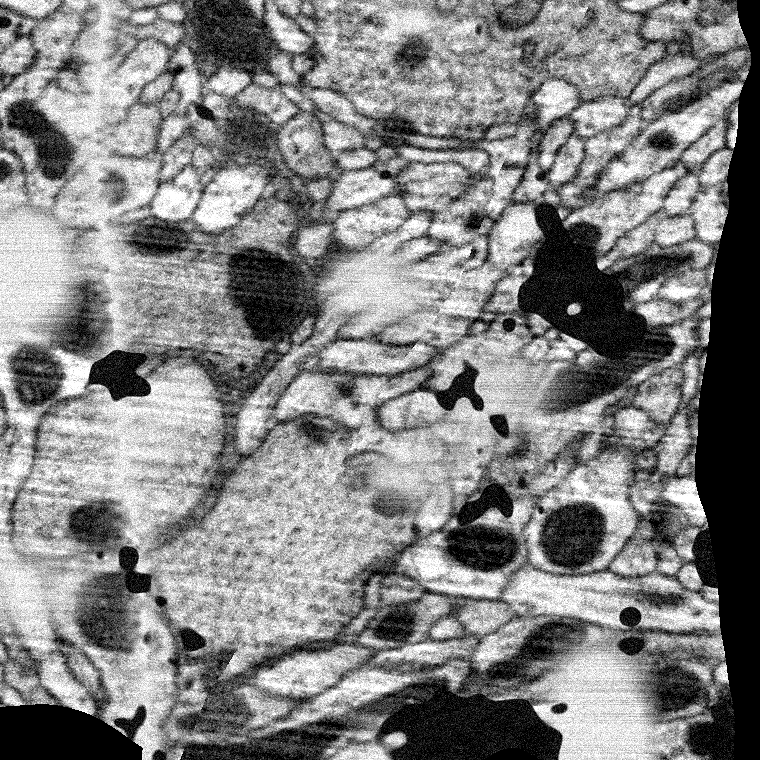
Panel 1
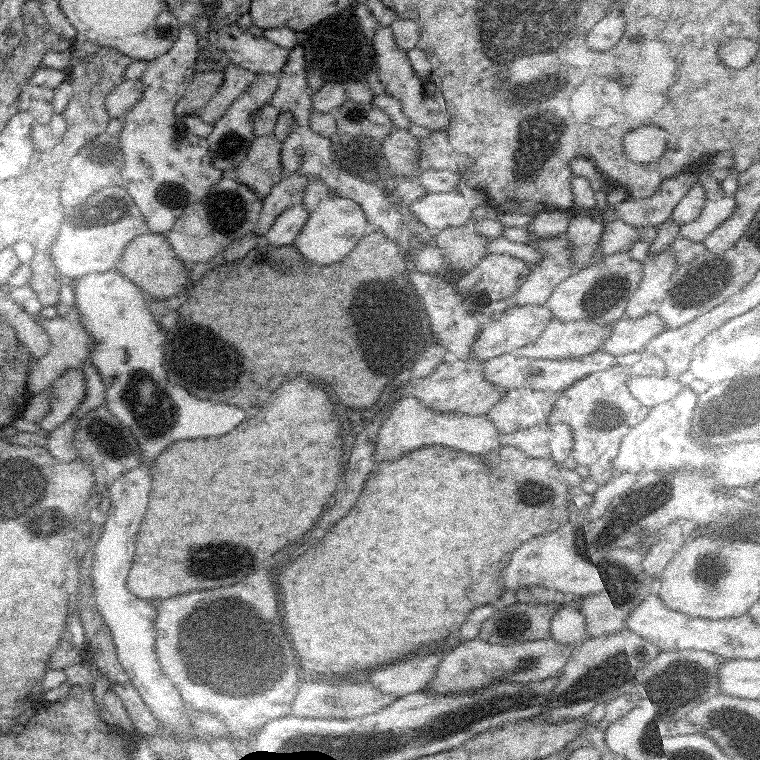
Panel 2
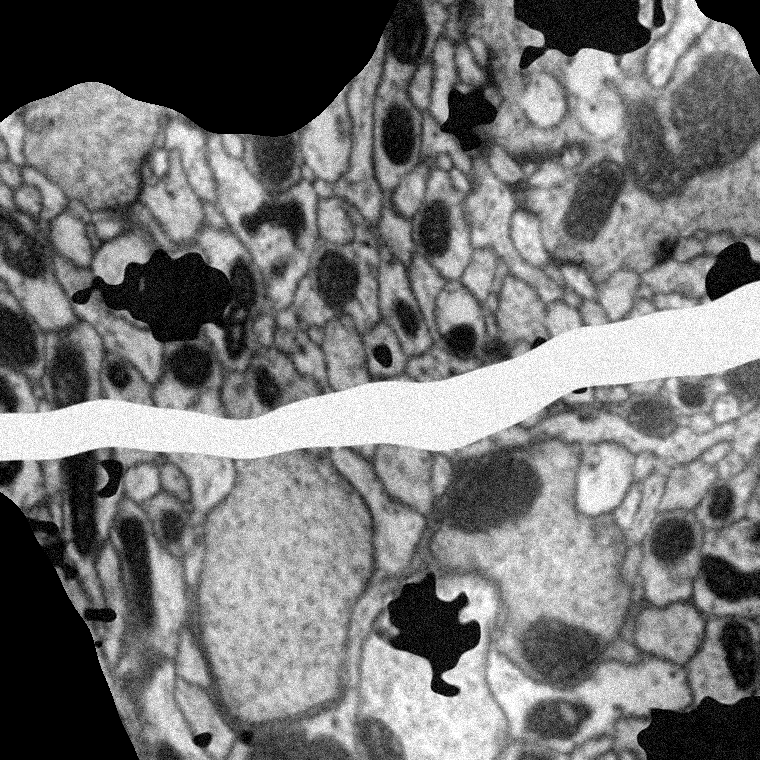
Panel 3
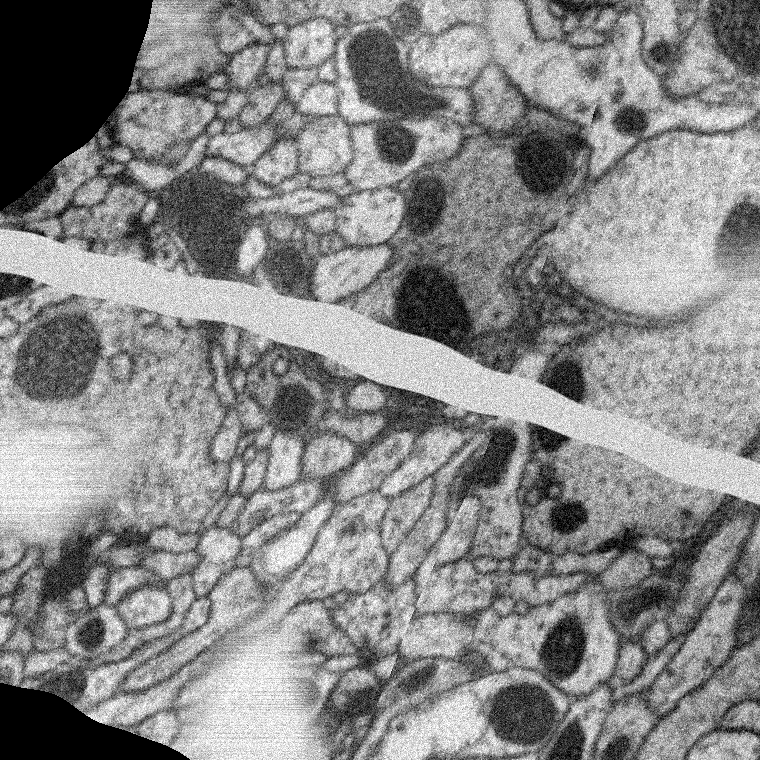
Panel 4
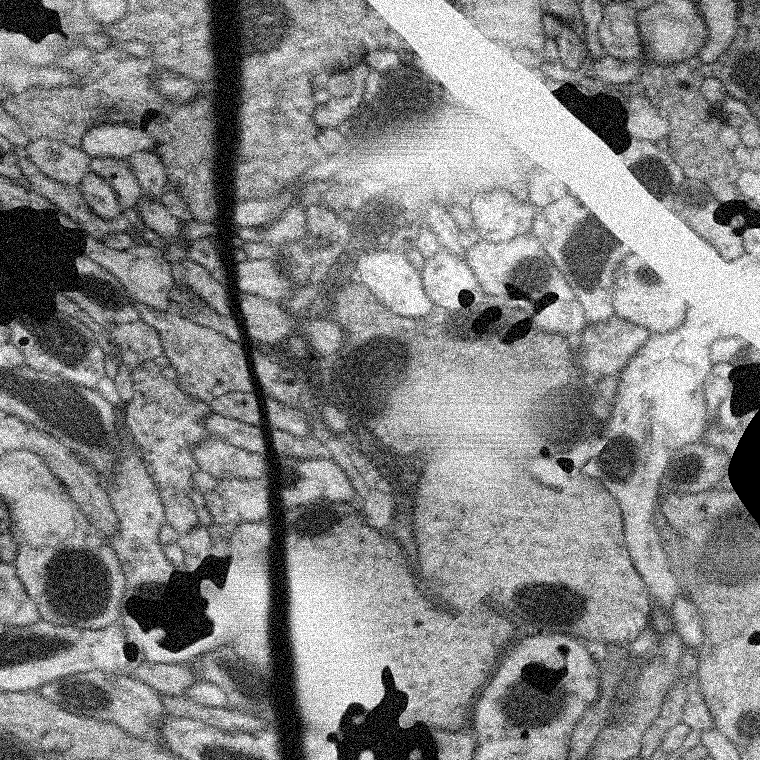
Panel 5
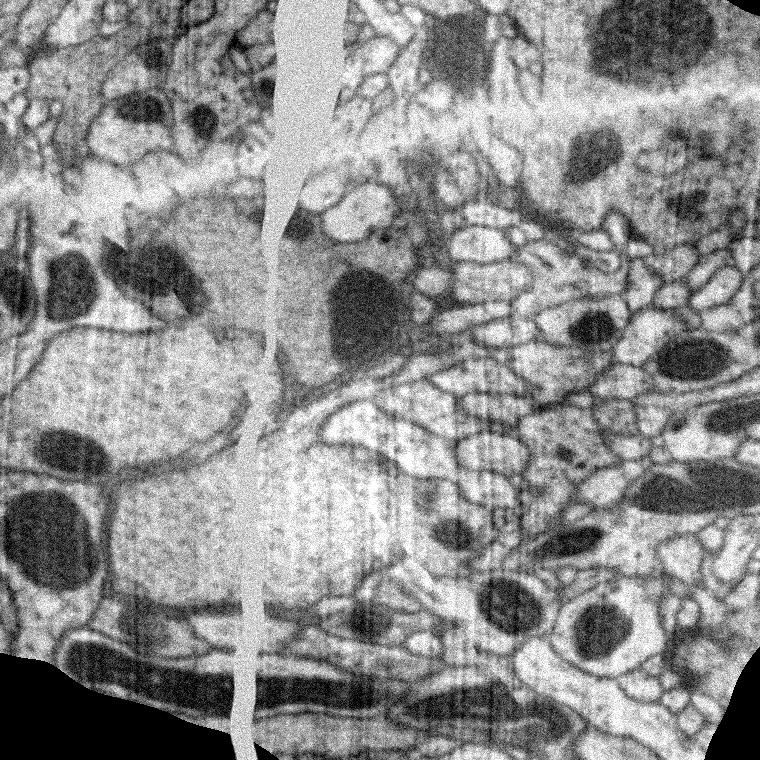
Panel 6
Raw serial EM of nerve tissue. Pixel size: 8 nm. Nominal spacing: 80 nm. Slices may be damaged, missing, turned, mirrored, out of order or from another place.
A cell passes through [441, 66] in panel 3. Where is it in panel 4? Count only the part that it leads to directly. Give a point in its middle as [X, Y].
[145, 606]

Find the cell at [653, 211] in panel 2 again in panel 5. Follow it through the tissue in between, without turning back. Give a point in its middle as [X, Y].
[151, 174]

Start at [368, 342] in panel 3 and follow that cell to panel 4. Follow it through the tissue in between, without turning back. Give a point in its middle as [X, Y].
[405, 510]

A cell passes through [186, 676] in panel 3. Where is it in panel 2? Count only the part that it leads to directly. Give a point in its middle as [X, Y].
[411, 676]

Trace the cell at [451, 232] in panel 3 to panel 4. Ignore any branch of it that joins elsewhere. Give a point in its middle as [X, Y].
[261, 533]

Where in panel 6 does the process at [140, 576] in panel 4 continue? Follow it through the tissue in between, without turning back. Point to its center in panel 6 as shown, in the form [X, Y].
[704, 268]

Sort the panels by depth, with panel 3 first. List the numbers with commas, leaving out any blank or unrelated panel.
3, 2, 6, 1, 5, 4

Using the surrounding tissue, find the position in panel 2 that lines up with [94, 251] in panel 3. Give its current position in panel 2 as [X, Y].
[754, 609]

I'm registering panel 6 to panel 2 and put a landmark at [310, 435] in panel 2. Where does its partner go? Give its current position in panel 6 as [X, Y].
[220, 371]

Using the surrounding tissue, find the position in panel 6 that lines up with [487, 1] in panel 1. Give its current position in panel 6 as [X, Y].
[693, 123]

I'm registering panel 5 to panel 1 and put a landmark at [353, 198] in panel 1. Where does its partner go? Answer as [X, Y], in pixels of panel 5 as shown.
[280, 292]

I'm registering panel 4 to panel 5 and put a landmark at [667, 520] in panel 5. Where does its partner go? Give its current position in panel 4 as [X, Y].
[702, 88]

